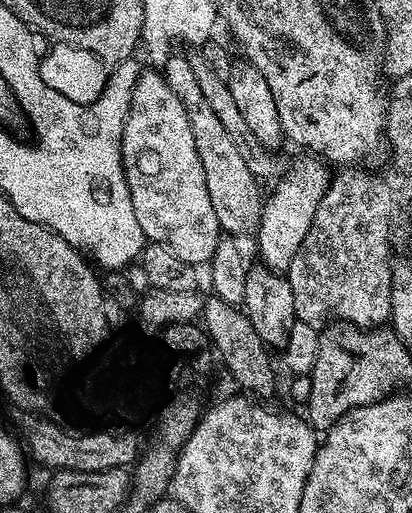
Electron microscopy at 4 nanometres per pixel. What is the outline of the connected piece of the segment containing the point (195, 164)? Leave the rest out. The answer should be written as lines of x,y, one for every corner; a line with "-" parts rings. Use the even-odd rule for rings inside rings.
141,71
134,86
126,126
122,130
122,162
130,202
134,202
134,218
138,218
138,226
142,226
145,241
165,244
187,264
207,265
221,240
222,229
210,203
210,190
206,190
206,174
202,174
202,158
198,158
198,146
194,146
194,130
190,130
186,106
178,102
174,90
170,90
159,71

